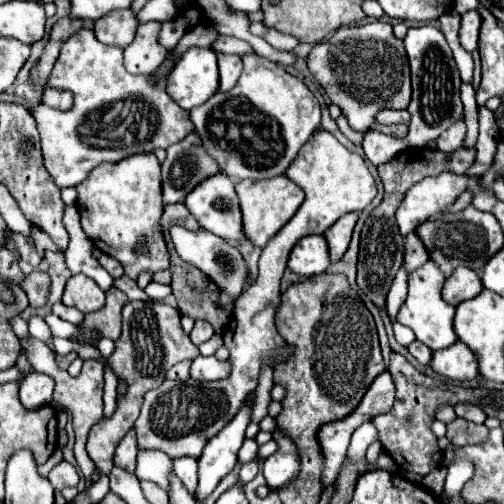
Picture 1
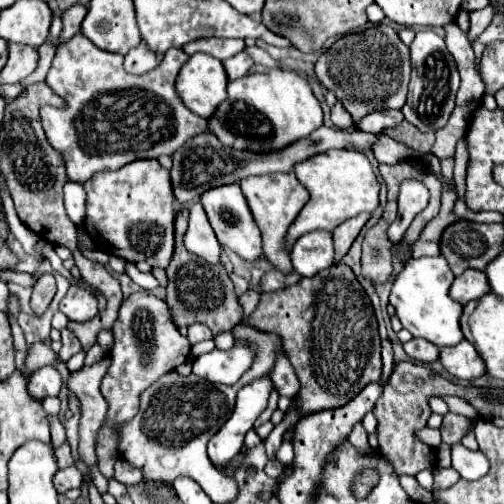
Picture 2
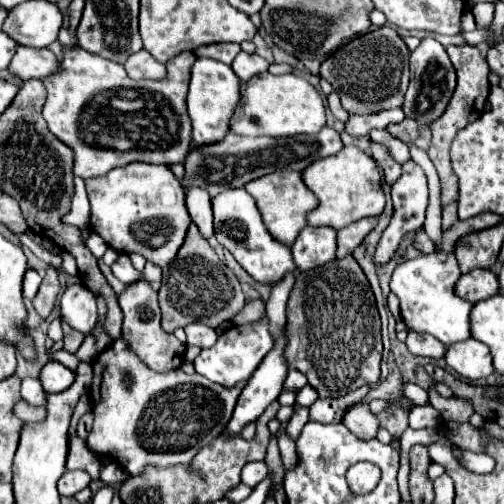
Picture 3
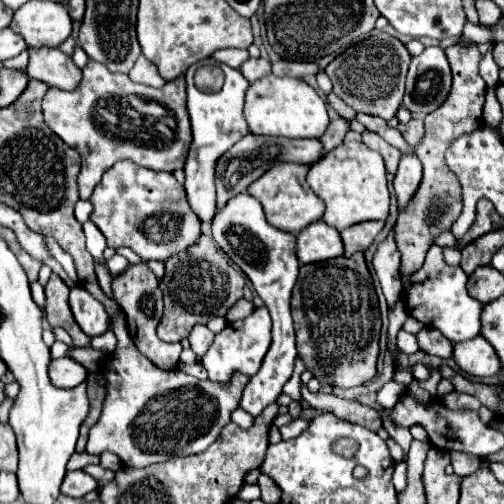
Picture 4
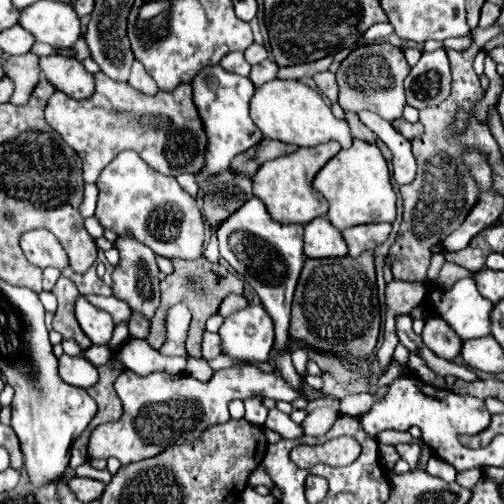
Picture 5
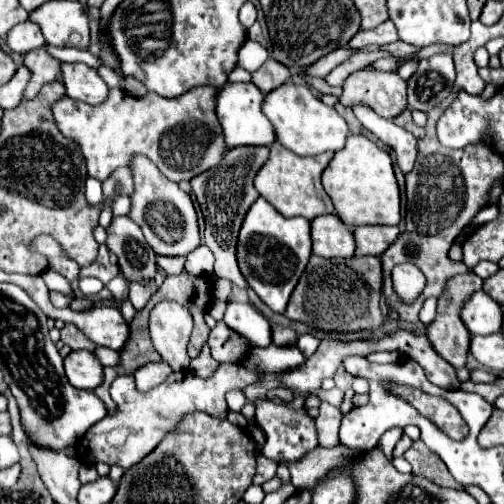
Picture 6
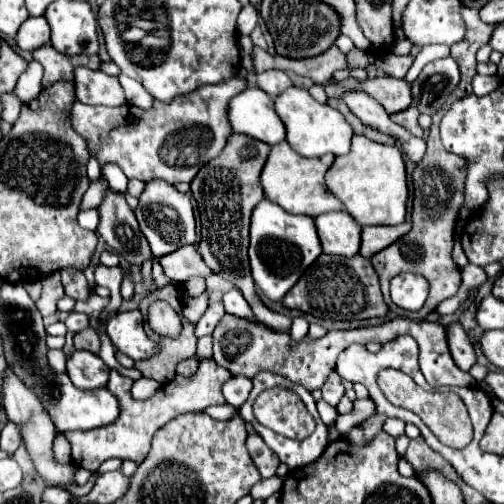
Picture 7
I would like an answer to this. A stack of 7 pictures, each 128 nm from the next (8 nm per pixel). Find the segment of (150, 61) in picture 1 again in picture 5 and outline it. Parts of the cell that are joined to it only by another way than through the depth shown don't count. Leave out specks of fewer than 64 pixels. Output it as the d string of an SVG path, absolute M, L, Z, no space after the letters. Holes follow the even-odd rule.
M134 62L134 66L132 66L128 84L130 84L132 88L136 88L138 92L144 92L144 94L150 94L150 96L158 92L156 82L148 76L148 72L144 72L144 66L142 66L142 64L136 64L136 62Z

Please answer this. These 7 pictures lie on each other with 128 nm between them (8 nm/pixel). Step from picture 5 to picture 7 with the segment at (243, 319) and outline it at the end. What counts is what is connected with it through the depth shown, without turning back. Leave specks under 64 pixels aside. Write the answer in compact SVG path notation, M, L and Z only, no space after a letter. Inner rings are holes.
M232 288L224 294L224 308L228 314L234 314L234 316L240 316L240 318L248 318L248 320L254 320L254 314L248 306L248 302L244 300L242 292L238 288Z

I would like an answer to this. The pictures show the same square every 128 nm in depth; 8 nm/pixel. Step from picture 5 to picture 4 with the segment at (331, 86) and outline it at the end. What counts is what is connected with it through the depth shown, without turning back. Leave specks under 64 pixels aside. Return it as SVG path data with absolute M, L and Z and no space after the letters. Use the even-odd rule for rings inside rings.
M330 92L328 94L328 104L342 116L342 118L348 118L348 120L352 120L354 116L356 116L356 112L352 112L352 108L350 106L346 106L334 92Z

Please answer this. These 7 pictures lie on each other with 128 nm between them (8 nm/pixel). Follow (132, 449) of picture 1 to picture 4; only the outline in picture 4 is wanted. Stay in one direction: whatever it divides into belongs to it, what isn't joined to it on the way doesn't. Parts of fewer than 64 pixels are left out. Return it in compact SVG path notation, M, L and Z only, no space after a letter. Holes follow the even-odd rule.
M84 466L82 470L84 470L84 472L88 472L90 476L94 476L94 478L98 480L98 484L100 484L100 486L104 486L106 482L110 482L110 480L114 478L114 472L106 470L106 468L102 468L102 466Z

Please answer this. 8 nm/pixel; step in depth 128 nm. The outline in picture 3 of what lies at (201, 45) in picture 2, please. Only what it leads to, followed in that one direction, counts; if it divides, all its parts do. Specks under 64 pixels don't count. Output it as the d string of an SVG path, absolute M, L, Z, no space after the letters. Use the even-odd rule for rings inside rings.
M212 44L212 46L204 46L200 50L196 50L196 56L208 56L208 58L216 58L224 64L232 64L232 60L236 58L236 54L240 52L240 44Z

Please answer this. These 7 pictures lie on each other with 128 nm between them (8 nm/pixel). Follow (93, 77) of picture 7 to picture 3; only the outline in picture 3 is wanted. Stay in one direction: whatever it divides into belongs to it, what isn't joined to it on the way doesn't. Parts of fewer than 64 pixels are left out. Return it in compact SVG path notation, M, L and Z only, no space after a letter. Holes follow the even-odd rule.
M18 46L16 56L10 62L10 72L22 80L28 78L48 78L60 70L60 62L54 56L52 50L48 48L28 48L28 46Z

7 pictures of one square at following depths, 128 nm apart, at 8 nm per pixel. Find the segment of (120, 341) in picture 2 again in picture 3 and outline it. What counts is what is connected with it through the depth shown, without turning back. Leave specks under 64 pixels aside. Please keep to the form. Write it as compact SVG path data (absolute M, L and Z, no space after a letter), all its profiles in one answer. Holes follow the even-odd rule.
M140 278L138 282L132 282L124 288L124 292L118 296L118 304L124 312L124 324L122 324L122 336L130 342L130 348L154 370L154 372L166 372L172 368L180 368L184 362L184 350L186 346L174 336L162 330L160 326L160 308L158 308L158 292L152 290L152 286Z

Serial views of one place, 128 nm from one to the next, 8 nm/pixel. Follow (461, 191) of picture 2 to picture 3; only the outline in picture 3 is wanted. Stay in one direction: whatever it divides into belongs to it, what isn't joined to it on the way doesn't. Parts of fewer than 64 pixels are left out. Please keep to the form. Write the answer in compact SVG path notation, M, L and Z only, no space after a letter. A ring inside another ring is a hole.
M458 202L446 205L442 210L442 231L447 230L458 220Z

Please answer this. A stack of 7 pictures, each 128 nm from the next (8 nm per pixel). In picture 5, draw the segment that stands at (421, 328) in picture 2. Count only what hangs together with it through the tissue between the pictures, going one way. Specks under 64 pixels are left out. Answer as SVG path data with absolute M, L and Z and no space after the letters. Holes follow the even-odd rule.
M462 278L450 292L432 290L428 304L462 340L490 334L490 312L494 304L478 292L474 278Z

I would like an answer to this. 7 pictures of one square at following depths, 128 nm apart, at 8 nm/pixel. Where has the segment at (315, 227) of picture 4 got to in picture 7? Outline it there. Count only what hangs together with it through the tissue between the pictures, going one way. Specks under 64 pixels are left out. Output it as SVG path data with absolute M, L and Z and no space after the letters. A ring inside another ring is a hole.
M326 212L316 218L318 236L326 254L356 256L360 250L360 224L346 212Z

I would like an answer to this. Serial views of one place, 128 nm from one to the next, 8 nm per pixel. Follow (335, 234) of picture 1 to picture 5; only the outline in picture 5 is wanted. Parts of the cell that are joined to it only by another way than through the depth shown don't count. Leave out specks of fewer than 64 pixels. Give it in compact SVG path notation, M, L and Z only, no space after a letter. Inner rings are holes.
M362 224L362 226L346 228L342 234L348 244L348 254L360 256L360 252L374 250L380 244L384 244L390 232L392 232L392 224Z

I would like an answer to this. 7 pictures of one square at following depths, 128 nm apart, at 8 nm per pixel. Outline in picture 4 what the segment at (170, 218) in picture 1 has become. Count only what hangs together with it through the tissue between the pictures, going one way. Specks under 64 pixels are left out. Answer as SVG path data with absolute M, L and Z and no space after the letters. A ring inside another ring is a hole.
M200 236L200 240L192 248L180 252L172 260L166 260L166 274L160 280L160 288L164 292L164 316L158 324L158 338L164 342L180 342L182 338L188 338L190 330L196 324L206 324L212 316L224 316L228 312L228 308L242 298L244 284L246 284L244 272L230 266L228 256L216 248L212 238Z

